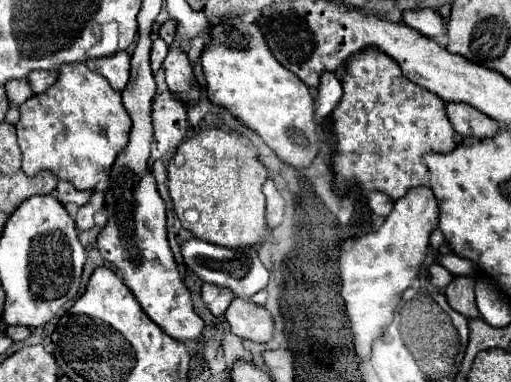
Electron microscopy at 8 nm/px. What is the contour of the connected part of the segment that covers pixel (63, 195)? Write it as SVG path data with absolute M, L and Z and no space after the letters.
M58 182L58 186L56 186L56 198L58 198L62 204L74 202L74 204L78 204L78 206L84 206L84 204L88 202L90 194L92 194L92 192L88 192L88 190L84 190L84 192L76 190L74 186L70 186L70 182Z

